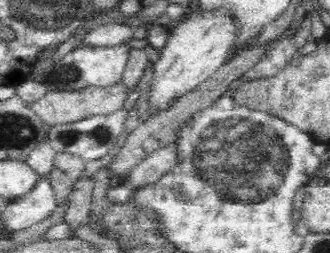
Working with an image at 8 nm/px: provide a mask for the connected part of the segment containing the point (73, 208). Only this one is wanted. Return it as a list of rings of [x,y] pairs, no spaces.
[[[85,166],[85,170],[72,182],[72,193],[68,197],[69,204],[67,204],[65,222],[71,225],[87,223],[92,203],[94,178],[87,172],[87,166]]]

